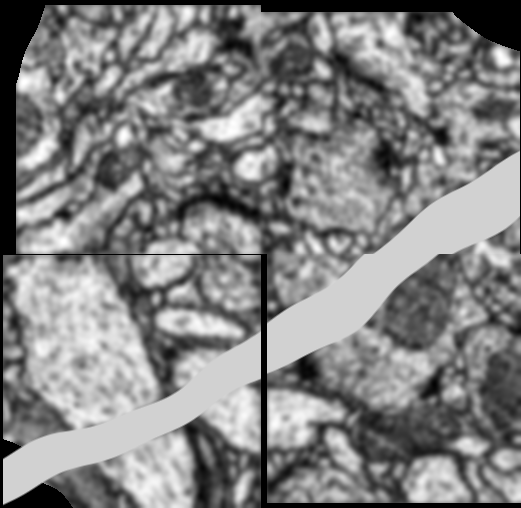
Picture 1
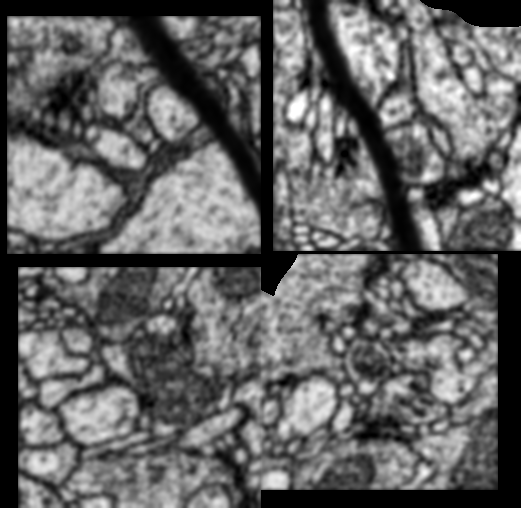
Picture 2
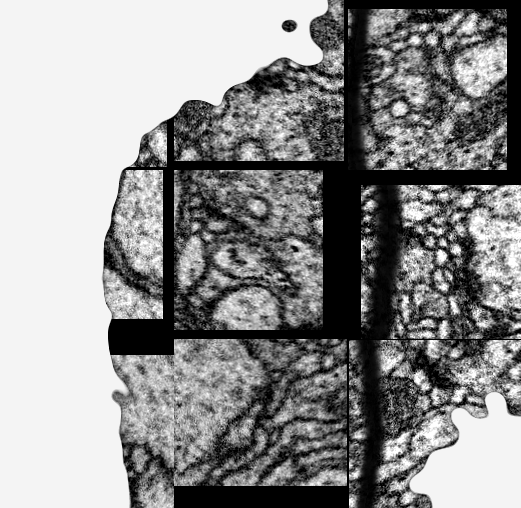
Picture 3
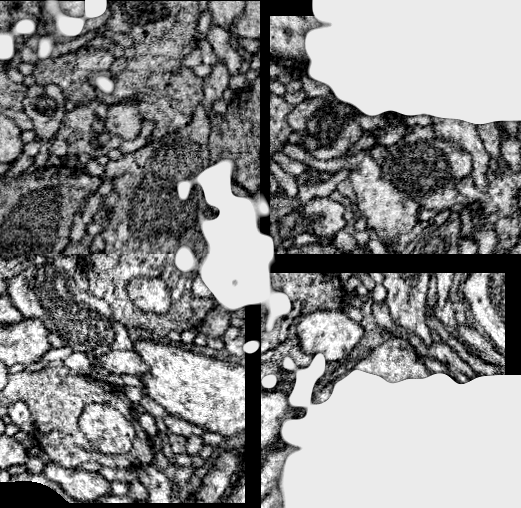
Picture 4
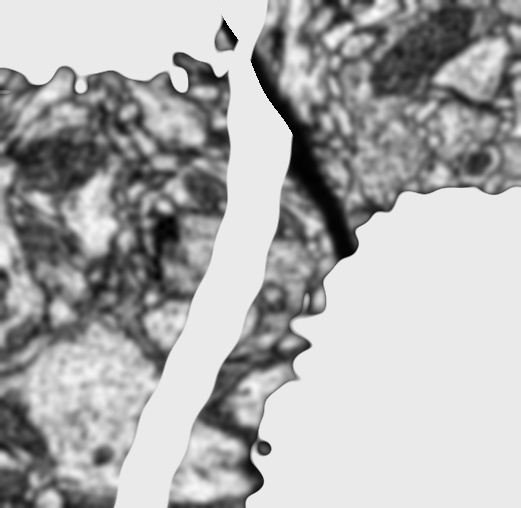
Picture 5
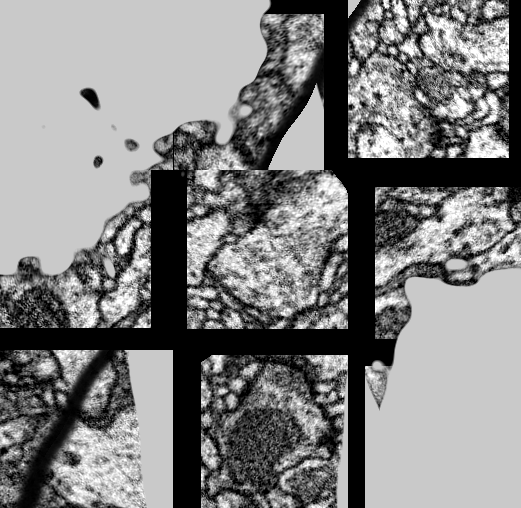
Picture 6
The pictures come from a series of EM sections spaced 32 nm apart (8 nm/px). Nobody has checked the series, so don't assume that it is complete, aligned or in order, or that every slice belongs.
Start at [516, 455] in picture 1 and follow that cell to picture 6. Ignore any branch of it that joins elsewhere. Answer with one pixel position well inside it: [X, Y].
[207, 450]

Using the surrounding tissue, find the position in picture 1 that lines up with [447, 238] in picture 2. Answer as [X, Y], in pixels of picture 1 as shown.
[224, 108]

